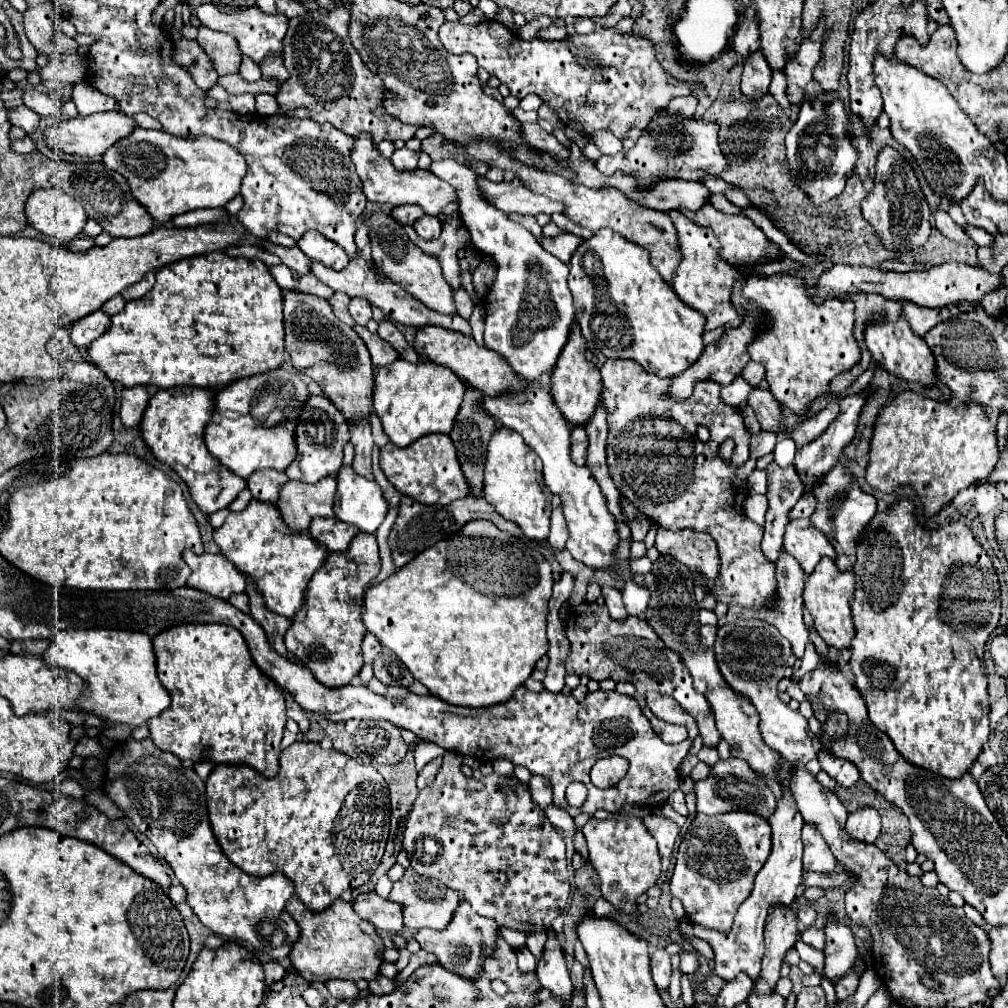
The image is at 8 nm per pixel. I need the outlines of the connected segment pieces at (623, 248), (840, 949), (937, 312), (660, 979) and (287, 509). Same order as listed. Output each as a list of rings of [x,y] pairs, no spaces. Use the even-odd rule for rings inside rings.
[[[602,228],[576,248],[568,266],[568,286],[574,296],[576,322],[580,322],[582,336],[590,344],[594,344],[606,358],[636,360],[644,366],[646,372],[656,374],[660,378],[672,378],[674,374],[682,374],[690,364],[698,360],[704,350],[702,332],[706,320],[696,310],[690,310],[690,306],[678,302],[670,284],[666,284],[658,270],[650,266],[650,256],[646,254],[646,250],[634,246],[614,230]]]
[[[828,920],[824,932],[826,932],[826,948],[824,948],[826,960],[822,972],[832,984],[836,984],[854,966],[858,958],[858,948],[850,926]]]
[[[902,302],[906,306],[906,320],[914,334],[924,336],[928,330],[932,330],[936,324],[946,322],[952,314],[950,308],[924,308],[924,306],[910,306],[910,302]]]
[[[656,948],[652,950],[652,976],[654,976],[654,984],[658,990],[668,990],[670,986],[670,974],[672,974],[672,966],[670,966],[670,956],[666,954],[664,948]]]
[[[322,478],[316,484],[286,482],[280,486],[276,508],[290,530],[306,532],[314,516],[334,516],[332,504],[336,494],[336,478]]]

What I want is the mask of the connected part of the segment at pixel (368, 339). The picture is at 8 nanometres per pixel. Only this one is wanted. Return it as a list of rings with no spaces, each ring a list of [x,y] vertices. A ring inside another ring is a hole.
[[[356,324],[354,330],[364,340],[364,344],[368,346],[374,366],[385,366],[396,360],[396,350],[388,342],[384,342],[380,336],[372,334],[366,326],[360,326],[360,324]]]

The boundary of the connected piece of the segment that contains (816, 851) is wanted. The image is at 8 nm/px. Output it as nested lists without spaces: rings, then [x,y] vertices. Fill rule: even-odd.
[[[804,824],[802,842],[804,842],[806,872],[832,872],[836,868],[836,858],[814,824]]]

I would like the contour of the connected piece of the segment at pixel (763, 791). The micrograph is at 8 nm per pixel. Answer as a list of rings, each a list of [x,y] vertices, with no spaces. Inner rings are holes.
[[[728,758],[728,760],[718,760],[712,768],[708,778],[696,782],[696,810],[702,814],[722,814],[730,810],[746,810],[754,812],[758,816],[770,818],[774,808],[776,808],[776,798],[770,792],[770,788],[764,782],[752,784],[752,774],[754,770],[750,768],[748,762],[742,762],[740,758]]]

